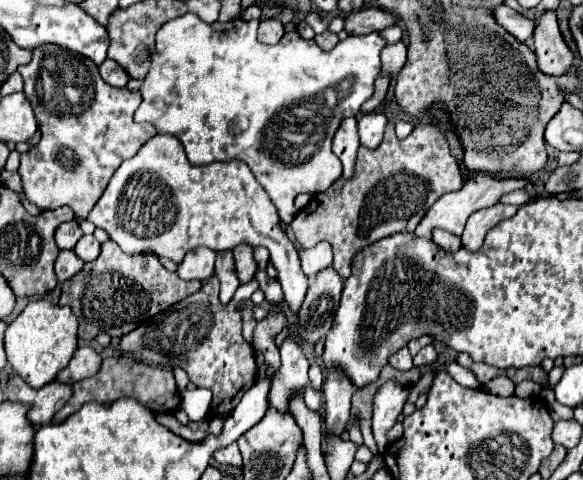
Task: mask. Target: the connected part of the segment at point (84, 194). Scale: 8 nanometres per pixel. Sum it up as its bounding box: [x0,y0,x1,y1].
[18,44,156,218]

